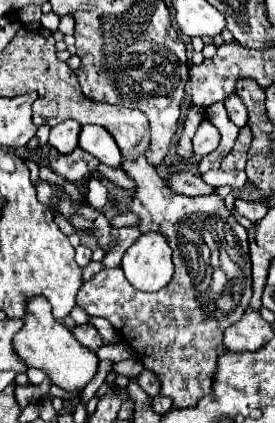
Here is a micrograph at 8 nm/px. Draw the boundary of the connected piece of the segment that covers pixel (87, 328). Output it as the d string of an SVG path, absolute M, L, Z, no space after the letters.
M77 324L71 332L73 332L73 336L75 336L85 348L89 348L91 352L97 352L97 350L105 344L93 324Z

